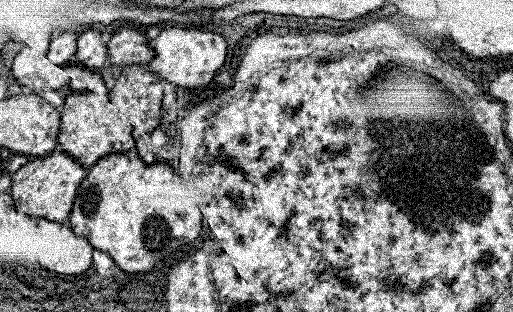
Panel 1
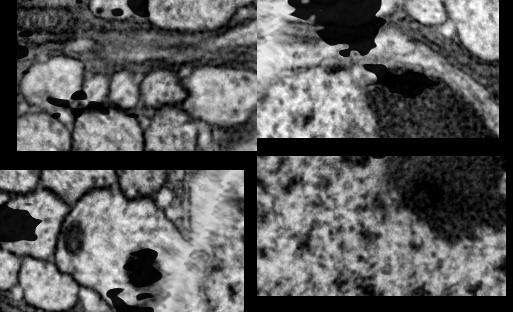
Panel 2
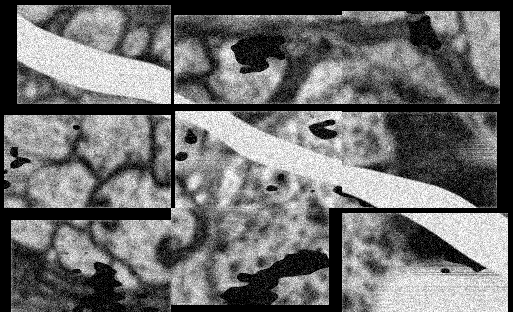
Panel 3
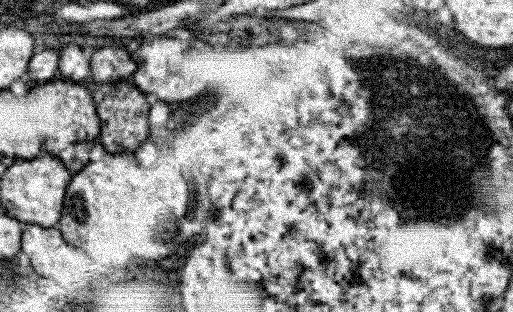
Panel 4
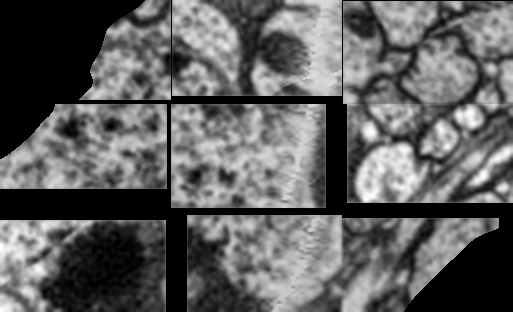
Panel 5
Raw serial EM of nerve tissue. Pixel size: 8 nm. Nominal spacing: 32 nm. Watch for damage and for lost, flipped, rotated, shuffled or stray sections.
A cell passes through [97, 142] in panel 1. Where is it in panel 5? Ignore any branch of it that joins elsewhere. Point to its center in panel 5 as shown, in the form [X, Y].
[443, 74]

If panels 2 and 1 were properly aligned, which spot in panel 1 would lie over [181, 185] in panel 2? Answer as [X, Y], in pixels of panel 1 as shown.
[174, 128]

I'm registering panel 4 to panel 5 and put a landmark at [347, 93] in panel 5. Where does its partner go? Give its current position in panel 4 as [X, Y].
[145, 162]

